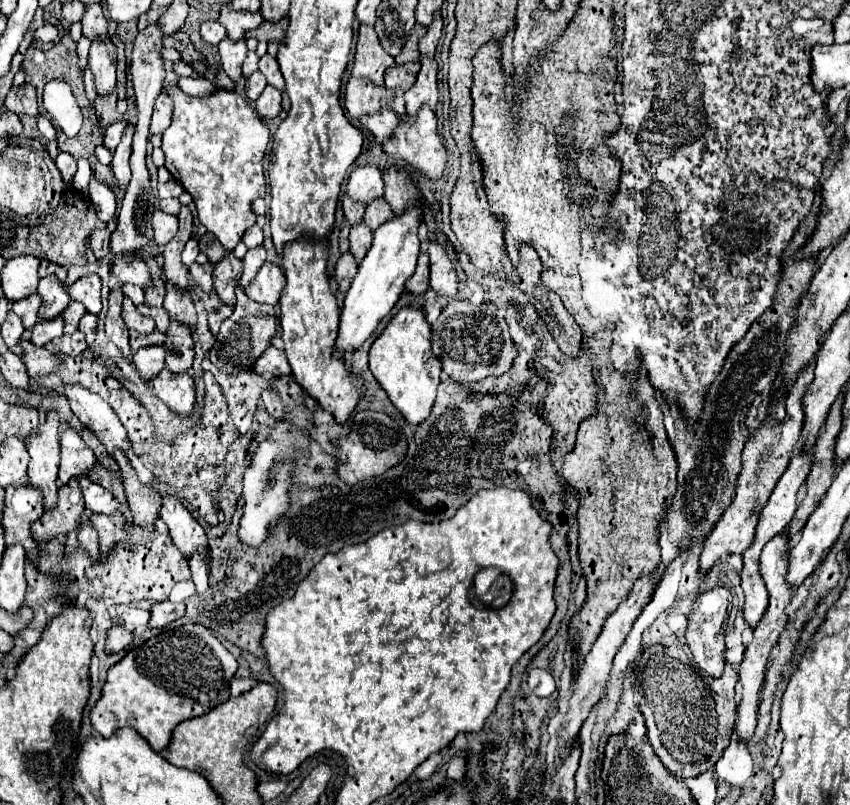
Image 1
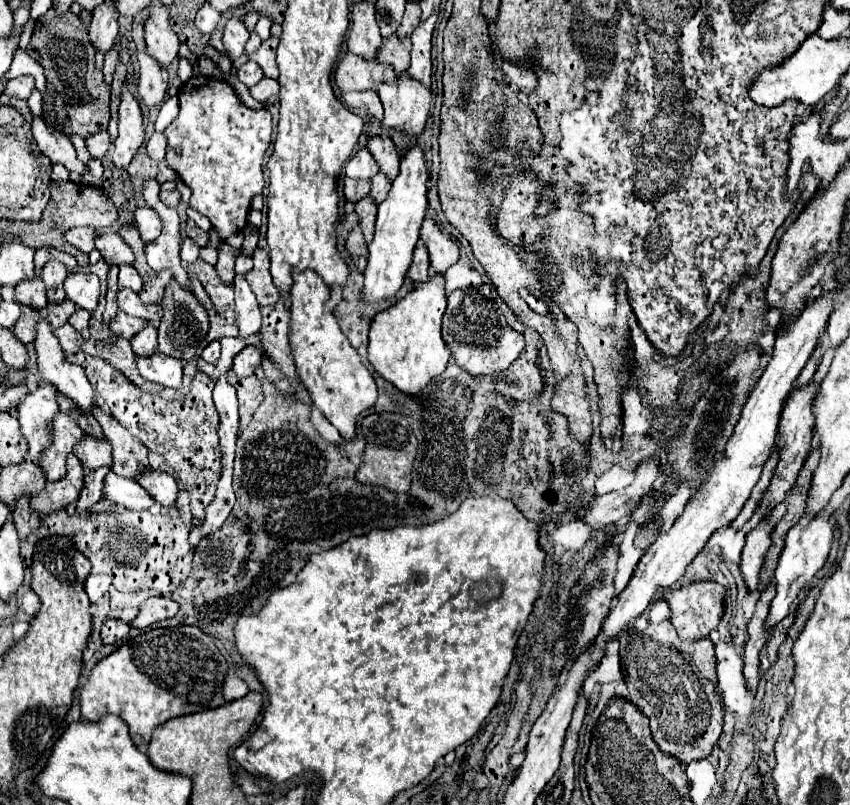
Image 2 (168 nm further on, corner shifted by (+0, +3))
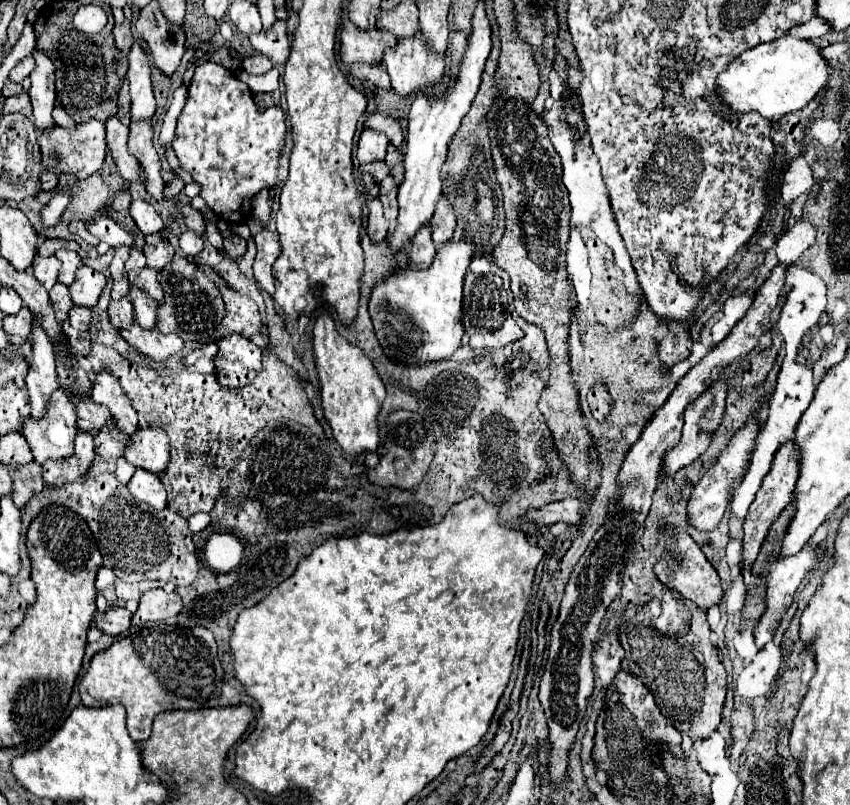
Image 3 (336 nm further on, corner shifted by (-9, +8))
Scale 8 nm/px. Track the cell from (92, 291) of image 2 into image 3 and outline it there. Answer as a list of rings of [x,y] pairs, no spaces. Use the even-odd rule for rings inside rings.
[[[79,266],[77,268],[77,276],[73,280],[73,284],[69,286],[69,294],[75,306],[85,306],[85,308],[93,308],[99,300],[101,290],[105,288],[107,278],[101,272],[95,272],[89,266]]]

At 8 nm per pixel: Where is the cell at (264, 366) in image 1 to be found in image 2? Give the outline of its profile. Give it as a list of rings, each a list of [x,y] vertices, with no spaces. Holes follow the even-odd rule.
[[[244,347],[236,357],[234,357],[234,365],[232,365],[232,371],[238,375],[238,377],[248,377],[256,371],[256,367],[262,365],[262,357],[264,357],[264,351],[262,347]]]

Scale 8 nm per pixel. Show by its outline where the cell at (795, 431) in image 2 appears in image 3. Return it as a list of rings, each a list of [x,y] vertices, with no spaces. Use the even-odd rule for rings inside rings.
[[[789,440],[781,452],[775,454],[775,460],[773,460],[773,466],[769,470],[769,474],[765,476],[759,492],[757,492],[757,498],[755,502],[751,504],[749,508],[749,514],[745,518],[745,524],[743,524],[743,568],[749,568],[753,564],[753,560],[757,558],[759,554],[759,548],[765,540],[765,534],[769,532],[773,520],[777,520],[777,516],[783,512],[783,508],[787,504],[791,504],[791,496],[793,496],[793,490],[795,490],[795,482],[797,482],[797,466],[799,466],[799,454],[797,454],[797,448],[793,446],[793,440]]]

